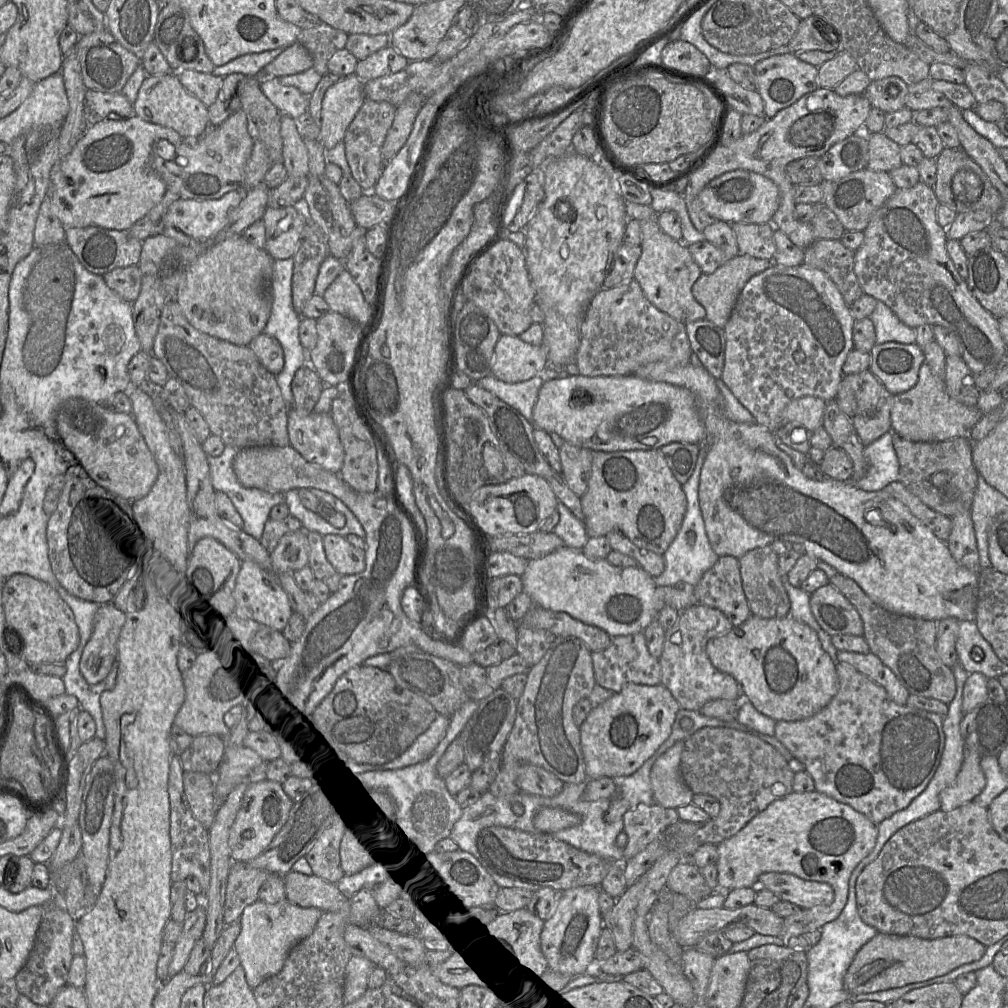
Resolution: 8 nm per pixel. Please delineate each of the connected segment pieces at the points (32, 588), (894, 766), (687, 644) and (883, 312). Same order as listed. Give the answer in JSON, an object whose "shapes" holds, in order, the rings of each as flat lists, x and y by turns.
{"shapes":[[[14,574,4,582,2,603,7,627,3,632,5,643,7,643,7,634,14,642,15,653,20,654,29,664,65,662,69,655,76,650,80,638,74,614,58,592,47,583,26,574]],[[836,662,836,673,839,689,830,702,809,718,777,721,773,736,804,764,814,780,815,791,849,805,878,825,908,807,932,779,945,744,944,717,896,704,882,686,849,664]],[[696,603,680,613,674,625,666,631,662,654,660,684,665,686,680,708,699,711,708,701,737,700,742,694,740,684,733,676,716,669,707,653,708,641,731,630,733,625,718,609]],[[877,300,877,305,869,318,874,324,876,344,887,342,916,343,915,328,909,327,899,320,884,302]]]}

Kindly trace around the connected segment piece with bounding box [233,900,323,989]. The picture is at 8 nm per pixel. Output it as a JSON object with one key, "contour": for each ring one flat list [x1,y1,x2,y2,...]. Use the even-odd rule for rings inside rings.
{"contour":[[257,900,243,910,239,919,241,931,233,947,245,970,246,981,252,989,280,972,291,949,312,933,322,914,320,909,303,908,288,900,276,904]]}

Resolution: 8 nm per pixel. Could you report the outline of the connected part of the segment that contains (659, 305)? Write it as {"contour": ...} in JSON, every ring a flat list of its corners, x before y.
{"contour":[[656,220,641,222,641,255,636,264,633,279,643,290,647,299,659,310,675,320,688,324,706,317,705,308,692,295,692,286,702,271,693,259,688,246,665,234]]}

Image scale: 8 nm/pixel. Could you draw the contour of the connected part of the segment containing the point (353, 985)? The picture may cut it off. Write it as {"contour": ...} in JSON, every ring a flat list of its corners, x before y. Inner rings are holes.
{"contour":[[353,955,345,971,345,1003,358,1000,369,988,369,976,376,965,366,957]]}

